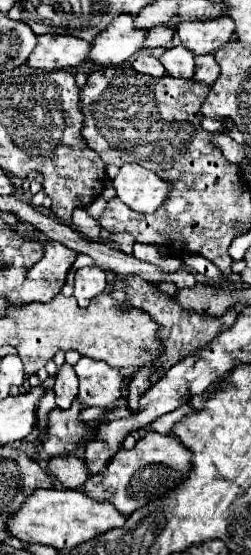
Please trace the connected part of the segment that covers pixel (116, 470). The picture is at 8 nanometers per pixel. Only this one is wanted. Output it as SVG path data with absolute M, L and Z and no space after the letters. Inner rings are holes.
M147 432L141 440L137 440L135 448L119 450L105 470L99 476L91 476L83 486L89 496L95 500L109 500L119 512L129 516L131 512L147 506L151 500L157 500L179 486L191 472L193 456L189 448L185 448L175 436L163 436L157 432Z

